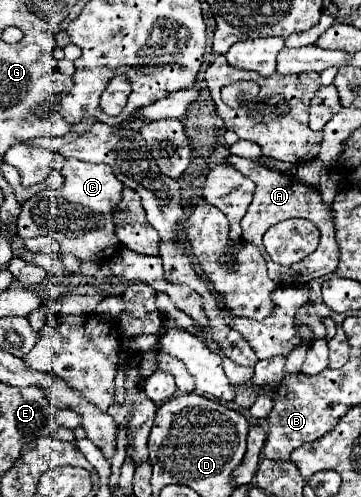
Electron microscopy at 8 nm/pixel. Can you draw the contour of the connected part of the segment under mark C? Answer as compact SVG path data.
M65 160L61 170L65 182L59 190L35 194L21 206L17 234L27 240L33 236L53 236L61 244L63 254L73 254L79 260L105 262L119 250L111 210L119 204L123 184L115 178L109 164L91 164L81 160Z

